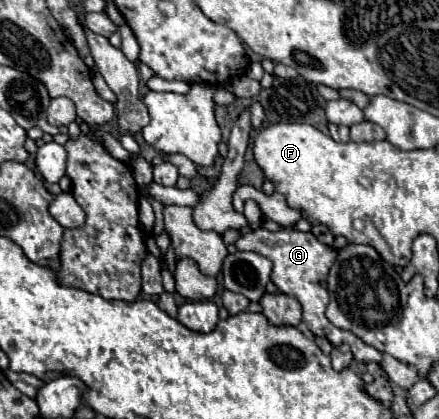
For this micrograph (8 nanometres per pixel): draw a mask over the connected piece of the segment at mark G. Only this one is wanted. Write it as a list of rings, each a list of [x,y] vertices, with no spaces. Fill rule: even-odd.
[[[285,227],[279,231],[267,231],[267,229],[259,229],[259,231],[251,231],[245,237],[241,237],[235,247],[239,251],[255,251],[267,259],[271,259],[273,269],[271,269],[271,281],[277,285],[277,289],[285,295],[295,297],[301,303],[303,309],[303,321],[307,323],[307,327],[313,331],[313,335],[323,335],[333,343],[333,345],[341,345],[347,343],[351,347],[351,353],[355,357],[355,361],[381,361],[381,353],[363,343],[357,335],[353,335],[351,331],[339,329],[335,327],[327,317],[325,317],[325,309],[329,303],[329,293],[319,285],[319,279],[323,279],[327,275],[327,269],[331,269],[331,261],[335,261],[335,251],[333,247],[321,243],[313,233],[301,233],[293,227]]]

